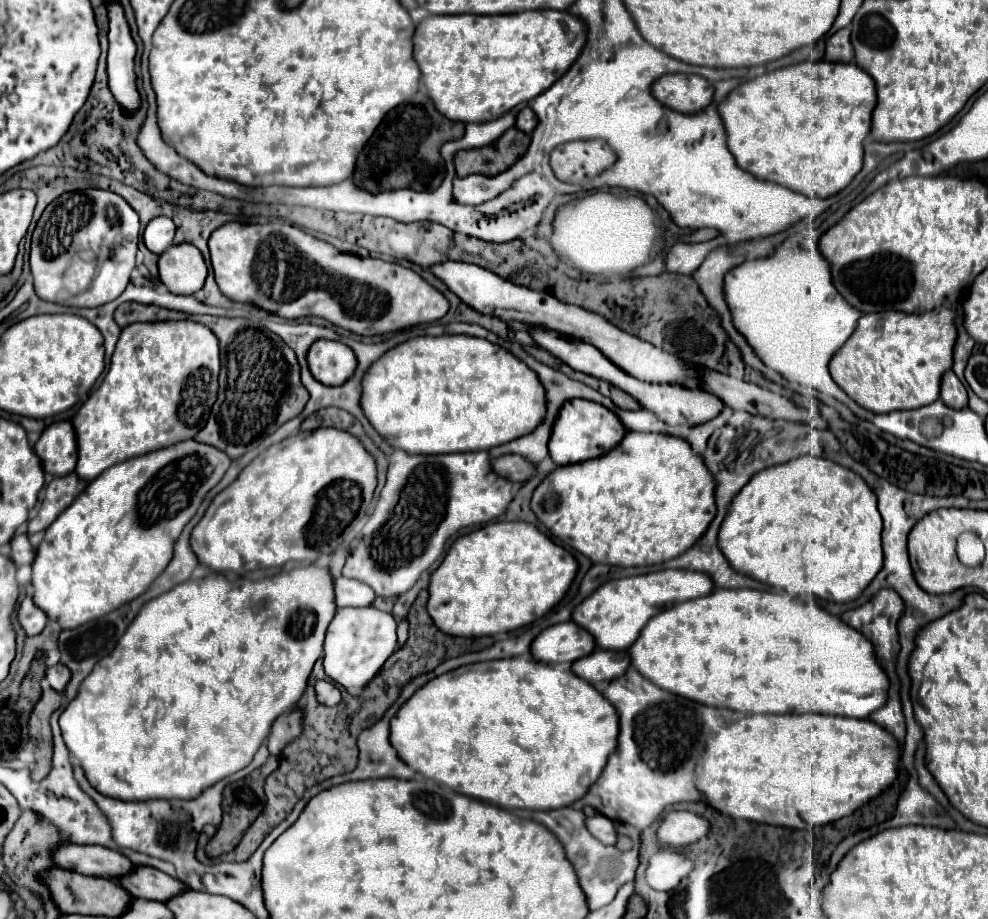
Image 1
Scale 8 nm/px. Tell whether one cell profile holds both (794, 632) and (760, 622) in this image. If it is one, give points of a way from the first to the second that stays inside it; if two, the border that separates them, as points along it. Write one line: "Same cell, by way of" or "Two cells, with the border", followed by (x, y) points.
Same cell, by way of (777, 631)

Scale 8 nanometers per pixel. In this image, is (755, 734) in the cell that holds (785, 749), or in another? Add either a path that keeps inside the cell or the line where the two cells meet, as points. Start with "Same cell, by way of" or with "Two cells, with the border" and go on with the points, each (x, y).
Same cell, by way of (768, 747)

